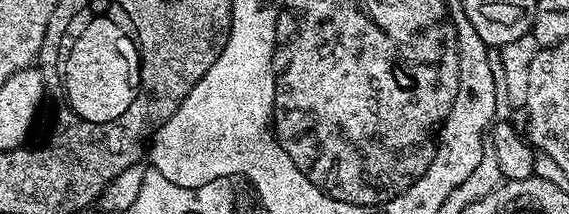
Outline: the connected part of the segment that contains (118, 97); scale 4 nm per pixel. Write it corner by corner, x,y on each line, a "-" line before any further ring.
93,21
93,25
81,33
81,41
77,41
69,57
69,89
66,95
73,97
73,105
77,105
85,117
105,121
109,117
117,117
117,113
133,101
133,89
139,87
140,78
141,57
133,57
133,45
125,41
121,29
109,21

